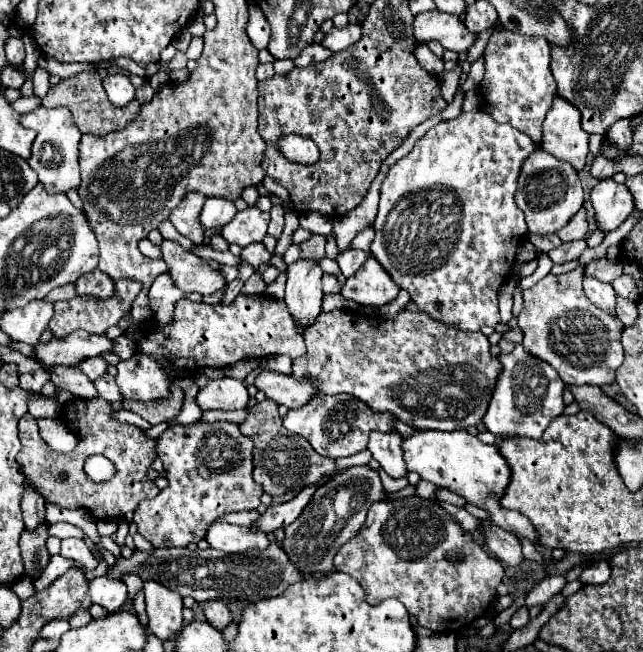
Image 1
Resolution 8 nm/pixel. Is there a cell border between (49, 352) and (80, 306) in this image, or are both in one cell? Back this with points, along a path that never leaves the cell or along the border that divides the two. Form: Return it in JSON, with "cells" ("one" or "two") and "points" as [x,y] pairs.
{"cells":"two","points":[[54,337],[64,337],[65,335],[70,335],[71,333],[74,333],[78,330],[83,330],[84,332],[92,334],[104,334]]}

